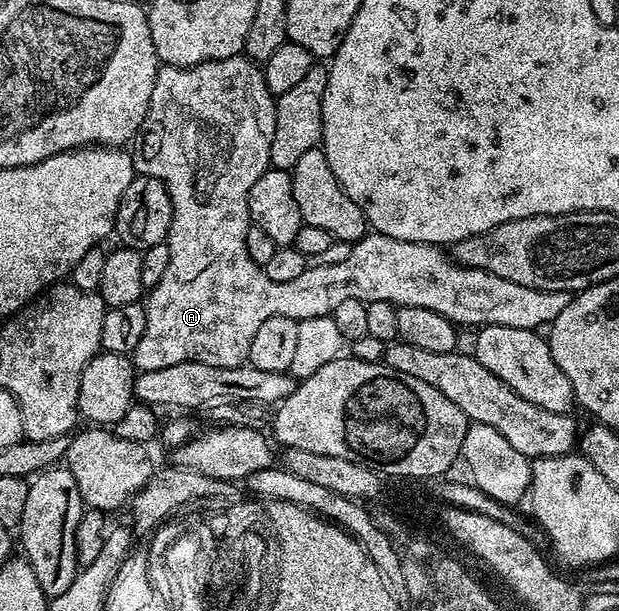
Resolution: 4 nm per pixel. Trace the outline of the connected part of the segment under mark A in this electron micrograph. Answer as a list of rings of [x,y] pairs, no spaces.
[[[231,56],[221,60],[207,60],[193,68],[179,68],[165,64],[157,67],[154,90],[150,94],[150,106],[146,118],[142,122],[138,135],[135,137],[136,149],[131,149],[133,169],[139,175],[158,178],[166,186],[172,203],[172,221],[166,241],[170,250],[170,266],[166,266],[166,274],[162,274],[162,282],[158,282],[156,288],[151,289],[146,296],[146,331],[142,333],[142,342],[138,342],[136,349],[130,353],[130,359],[140,372],[146,370],[162,370],[162,366],[178,366],[178,362],[202,362],[206,366],[222,366],[223,368],[238,368],[247,361],[250,354],[250,342],[254,342],[254,333],[262,327],[266,318],[281,316],[282,318],[294,318],[297,322],[329,315],[338,302],[346,302],[346,298],[358,298],[362,301],[377,300],[378,302],[390,302],[399,307],[426,306],[426,310],[434,310],[442,314],[447,320],[457,326],[463,324],[497,324],[498,326],[514,326],[515,328],[536,329],[542,326],[542,322],[552,322],[566,310],[568,303],[572,301],[573,293],[551,292],[550,290],[534,290],[530,286],[518,286],[518,282],[510,282],[493,272],[487,272],[481,268],[467,268],[465,264],[457,264],[451,255],[448,256],[443,247],[434,244],[419,244],[418,242],[406,242],[398,238],[390,238],[381,232],[369,231],[361,240],[356,241],[347,249],[348,256],[341,258],[337,264],[324,264],[328,262],[313,263],[299,278],[293,278],[290,282],[270,282],[266,278],[263,267],[250,258],[250,250],[246,250],[246,230],[250,226],[248,218],[248,199],[250,198],[250,186],[262,178],[262,174],[270,167],[270,142],[274,142],[274,118],[276,117],[276,101],[270,94],[270,90],[264,81],[264,69],[255,60],[249,60],[247,56]]]

